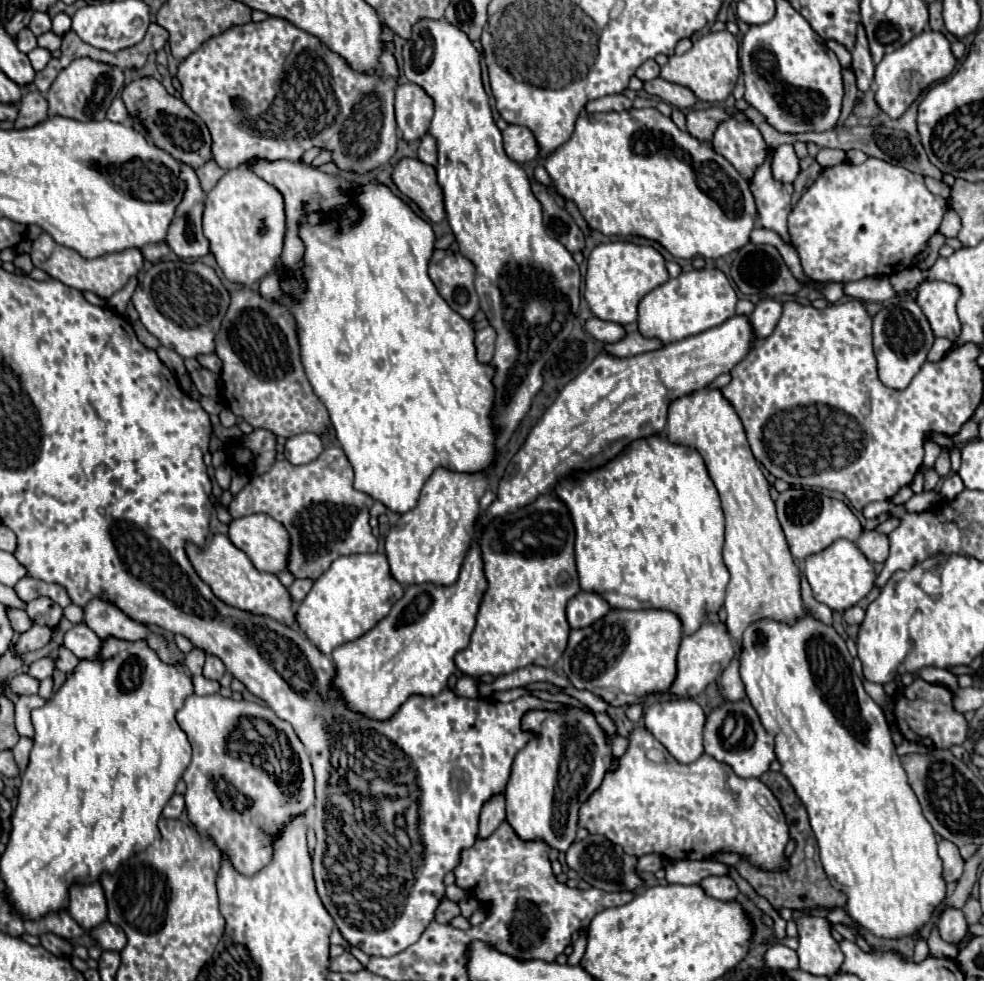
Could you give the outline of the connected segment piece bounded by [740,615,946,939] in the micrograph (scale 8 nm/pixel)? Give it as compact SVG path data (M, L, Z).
M806 615L804 619L798 621L798 625L792 625L792 627L776 623L776 621L758 621L758 623L750 625L744 633L744 651L740 653L740 675L746 685L746 695L748 695L750 703L754 705L754 709L758 711L762 725L770 733L776 733L776 759L780 761L782 773L788 777L796 795L800 797L800 801L804 803L804 807L810 815L810 825L814 829L818 849L820 849L820 859L822 859L824 871L826 871L830 883L848 895L846 909L848 909L850 917L856 923L860 923L862 927L866 927L870 933L874 933L876 937L896 939L896 937L912 935L918 929L922 929L924 923L930 921L934 909L944 901L944 895L946 895L946 883L942 881L942 861L936 853L936 835L934 835L930 823L926 821L926 817L922 815L918 799L914 797L914 791L908 785L906 771L904 771L900 757L896 753L896 747L892 743L890 729L888 729L882 709L864 691L860 677L852 669L852 655L848 653L846 641L834 631L834 627L828 627L820 621L816 621L812 615Z

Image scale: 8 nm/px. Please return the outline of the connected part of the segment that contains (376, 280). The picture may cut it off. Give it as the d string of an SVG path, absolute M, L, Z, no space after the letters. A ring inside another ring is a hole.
M382 185L360 187L356 201L344 209L344 215L338 223L328 221L324 213L312 213L312 215L304 217L302 221L304 221L304 225L300 227L300 237L306 245L306 253L304 253L304 269L298 275L304 275L308 291L300 297L298 303L292 303L286 295L280 293L280 287L278 287L280 275L274 271L274 273L270 273L262 279L260 293L266 299L278 299L284 305L288 305L296 323L298 323L302 363L304 363L308 381L310 381L314 393L318 393L320 401L326 405L326 409L330 413L330 421L332 421L334 431L336 431L338 445L344 449L350 465L354 467L354 475L356 475L354 487L358 491L370 495L374 501L380 501L392 513L404 515L404 513L416 509L424 483L430 479L430 475L438 467L444 467L444 469L456 471L456 473L470 473L470 475L486 473L496 463L496 457L498 457L498 453L496 453L496 427L494 427L492 417L490 417L492 407L494 407L494 393L496 393L496 389L494 389L496 369L492 365L480 363L476 359L472 325L464 317L460 317L458 313L454 313L450 309L450 305L438 295L434 283L428 277L428 261L434 253L434 231L432 231L430 223L420 219L414 211L410 211L410 207L404 201L400 201L388 187L382 187Z

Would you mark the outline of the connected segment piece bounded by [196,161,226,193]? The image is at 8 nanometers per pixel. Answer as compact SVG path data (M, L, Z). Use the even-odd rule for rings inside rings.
M208 161L206 165L198 167L198 169L196 169L196 175L198 175L198 179L200 179L202 191L208 193L208 191L220 181L220 177L222 177L224 173L226 173L226 171L224 171L224 169L218 169L218 165L214 165L214 161Z

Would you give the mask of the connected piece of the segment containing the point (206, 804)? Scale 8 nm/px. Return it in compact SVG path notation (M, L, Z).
M192 693L176 713L176 721L192 745L192 761L182 777L188 785L184 793L188 819L202 835L212 837L220 851L230 855L240 873L254 875L270 861L270 837L280 831L290 815L302 813L314 805L314 773L306 747L292 725L278 719L270 707L226 699L220 693L206 697Z

